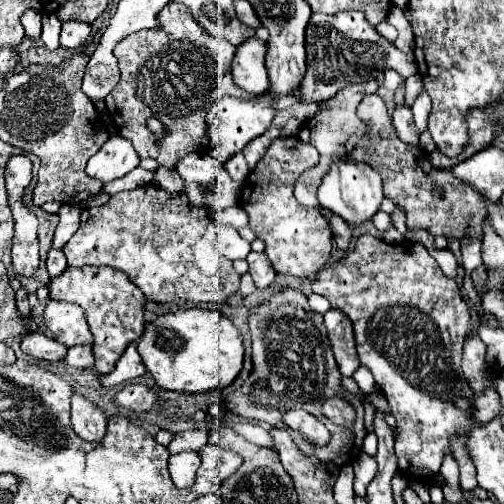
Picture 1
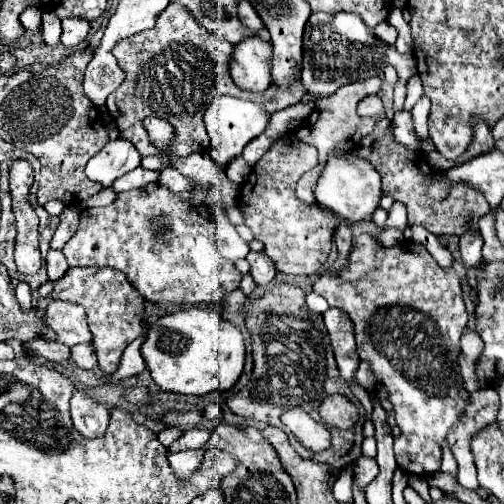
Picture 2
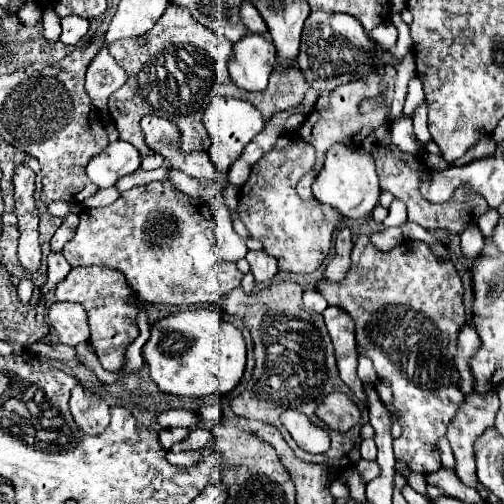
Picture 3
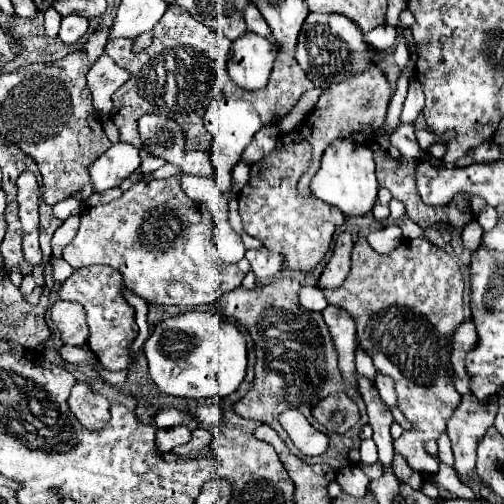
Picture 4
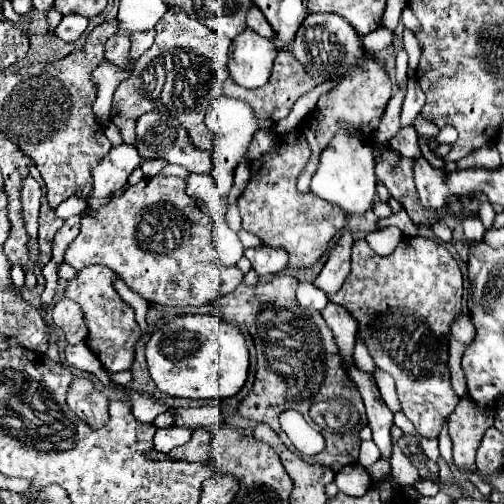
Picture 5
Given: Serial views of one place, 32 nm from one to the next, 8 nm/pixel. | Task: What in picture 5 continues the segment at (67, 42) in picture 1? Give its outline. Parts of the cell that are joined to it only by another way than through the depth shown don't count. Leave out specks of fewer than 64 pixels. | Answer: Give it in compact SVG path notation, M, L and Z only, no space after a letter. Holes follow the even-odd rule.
M68 14L68 16L62 16L62 20L56 26L54 34L60 36L64 42L74 42L74 40L80 38L80 34L86 30L86 26L88 26L88 18Z

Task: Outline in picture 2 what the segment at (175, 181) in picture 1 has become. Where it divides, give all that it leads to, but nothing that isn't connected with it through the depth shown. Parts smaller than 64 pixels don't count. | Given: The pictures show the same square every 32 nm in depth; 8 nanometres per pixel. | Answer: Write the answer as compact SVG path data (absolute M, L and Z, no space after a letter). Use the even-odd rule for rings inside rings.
M164 168L158 182L168 186L170 190L176 190L176 192L192 192L192 186L194 186L186 176L176 172L174 168Z

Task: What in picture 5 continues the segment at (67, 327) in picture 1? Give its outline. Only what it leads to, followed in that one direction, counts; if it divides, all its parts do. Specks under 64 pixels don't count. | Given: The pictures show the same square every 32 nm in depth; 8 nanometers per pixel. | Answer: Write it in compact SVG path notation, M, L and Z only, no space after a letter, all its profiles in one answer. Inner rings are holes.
M62 298L54 304L52 322L64 330L68 344L80 344L88 336L88 328L84 324L80 304L76 304L68 298Z

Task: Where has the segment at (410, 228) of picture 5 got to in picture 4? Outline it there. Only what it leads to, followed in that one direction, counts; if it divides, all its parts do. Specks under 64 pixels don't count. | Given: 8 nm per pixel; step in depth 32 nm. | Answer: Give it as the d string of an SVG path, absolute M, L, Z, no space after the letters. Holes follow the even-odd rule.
M404 215L397 222L397 225L401 228L404 238L425 238L423 229L416 223L412 222L407 215Z

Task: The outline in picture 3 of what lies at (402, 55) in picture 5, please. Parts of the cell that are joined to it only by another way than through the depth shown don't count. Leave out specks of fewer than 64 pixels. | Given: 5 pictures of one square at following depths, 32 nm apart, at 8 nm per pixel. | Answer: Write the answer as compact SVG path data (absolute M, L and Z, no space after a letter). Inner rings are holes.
M396 14L392 18L392 24L398 28L398 42L396 42L396 48L394 48L394 54L398 60L404 60L410 52L412 52L412 38L410 38L410 28L408 24L402 22L400 14Z

